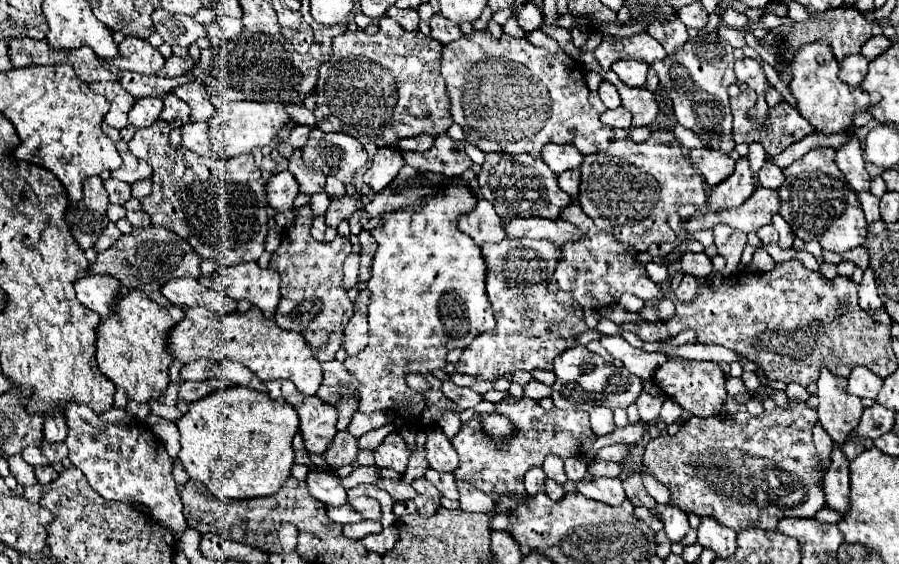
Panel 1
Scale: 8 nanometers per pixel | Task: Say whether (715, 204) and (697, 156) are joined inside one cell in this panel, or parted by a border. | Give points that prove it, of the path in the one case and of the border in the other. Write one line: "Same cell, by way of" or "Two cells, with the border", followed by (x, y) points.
Two cells, with the border (713, 187), (723, 182), (734, 172), (736, 162)

